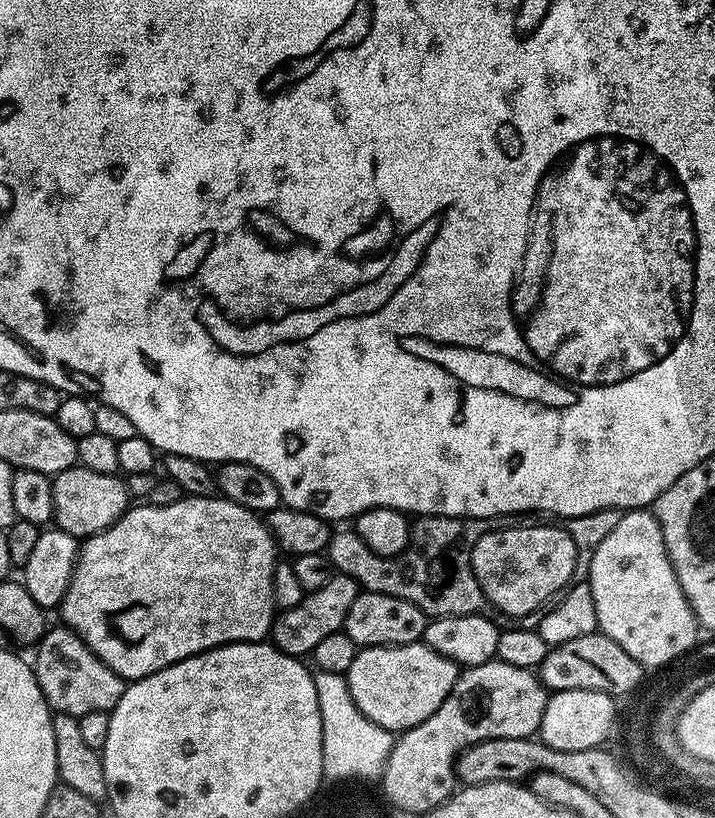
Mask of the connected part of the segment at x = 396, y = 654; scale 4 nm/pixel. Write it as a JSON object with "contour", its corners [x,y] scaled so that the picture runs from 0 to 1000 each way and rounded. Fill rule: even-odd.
{"contour":[[[583,785],[503,792],[495,809],[490,809],[484,830],[499,868],[523,888],[558,897],[585,888],[585,883],[596,883],[624,858],[624,848],[629,848],[643,824],[645,818],[629,804],[613,800],[600,787]]]}

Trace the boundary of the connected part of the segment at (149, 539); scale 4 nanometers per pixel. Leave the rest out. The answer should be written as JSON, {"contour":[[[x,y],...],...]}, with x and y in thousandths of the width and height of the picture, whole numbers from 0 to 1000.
{"contour":[[[298,604],[294,606],[264,606],[259,605],[256,611],[249,614],[238,614],[238,619],[215,619],[206,614],[192,615],[189,619],[180,620],[179,625],[171,628],[171,633],[165,633],[165,638],[159,638],[145,650],[138,650],[130,655],[122,656],[112,666],[112,677],[106,681],[106,696],[99,707],[99,714],[95,718],[92,730],[92,744],[95,743],[94,767],[109,775],[109,780],[115,780],[115,785],[120,785],[120,790],[126,790],[126,795],[131,795],[131,800],[137,800],[137,804],[143,804],[143,809],[148,809],[148,814],[154,814],[154,819],[159,819],[159,824],[175,829],[194,829],[197,826],[208,826],[221,819],[227,819],[232,814],[238,814],[243,809],[255,809],[260,804],[277,801],[278,797],[287,797],[295,792],[308,792],[312,787],[355,787],[368,784],[371,779],[380,771],[380,759],[389,752],[389,744],[383,736],[383,716],[380,708],[383,707],[383,697],[389,688],[389,664],[386,656],[380,654],[373,639],[359,627],[344,623],[344,619],[333,619],[327,614],[315,611],[306,605]]]}

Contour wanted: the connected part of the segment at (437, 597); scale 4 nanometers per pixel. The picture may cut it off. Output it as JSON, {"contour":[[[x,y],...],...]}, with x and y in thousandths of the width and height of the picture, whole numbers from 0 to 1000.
{"contour":[[[590,631],[575,637],[571,669],[554,680],[530,680],[501,658],[495,648],[466,649],[456,678],[470,699],[495,707],[510,724],[545,726],[579,736],[599,754],[664,753],[676,749],[680,735],[659,694],[659,672],[671,655],[685,648],[681,636],[657,636],[646,631]]]}

